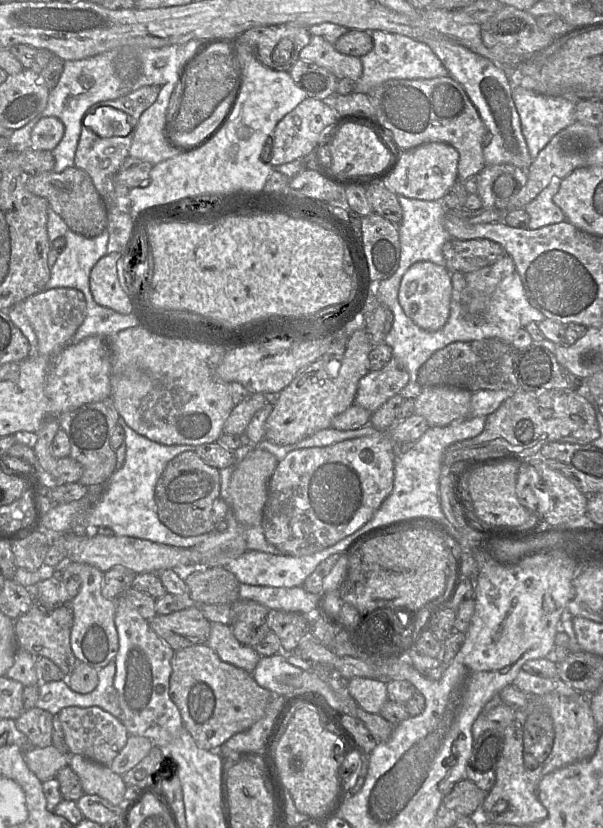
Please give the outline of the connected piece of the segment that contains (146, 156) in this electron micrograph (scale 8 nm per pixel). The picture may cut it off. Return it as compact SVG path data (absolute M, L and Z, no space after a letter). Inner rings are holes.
M176 85L161 86L155 102L141 114L134 130L129 156L155 165L179 155L178 150L168 146L163 137L168 106Z

